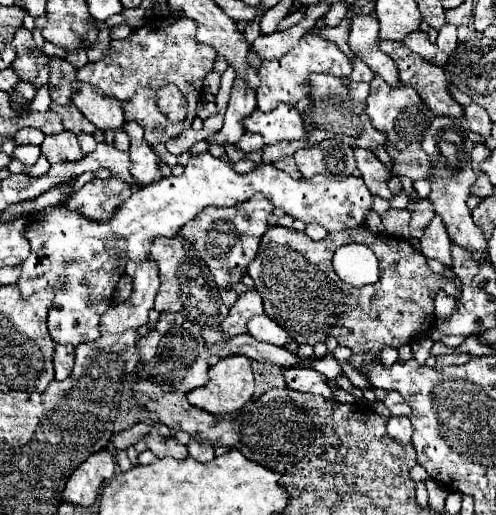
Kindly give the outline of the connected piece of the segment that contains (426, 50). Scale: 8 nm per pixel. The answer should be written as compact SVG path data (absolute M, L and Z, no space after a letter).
M417 30L417 32L407 34L405 40L403 40L403 44L409 46L415 54L419 54L421 58L425 58L427 62L431 62L435 66L445 66L445 62L449 58L445 52L441 52L435 44L429 42L427 32L423 32L423 30Z

